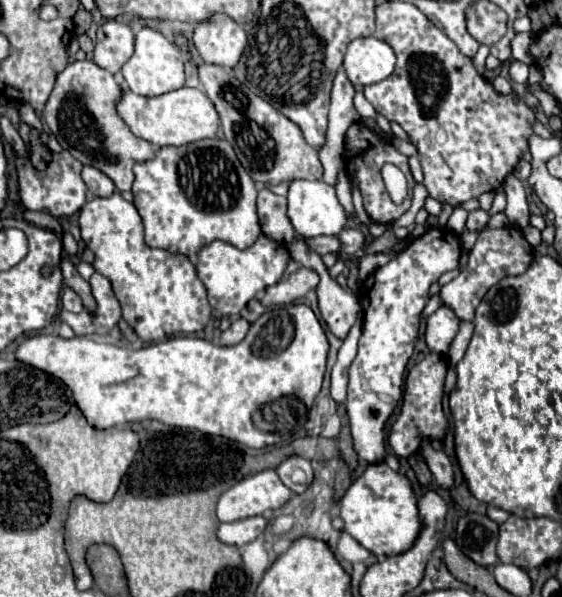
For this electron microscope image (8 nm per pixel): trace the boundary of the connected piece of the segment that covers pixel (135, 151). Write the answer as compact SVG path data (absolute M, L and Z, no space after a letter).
M87 59L75 61L57 75L55 89L43 109L43 117L63 149L67 149L83 165L103 171L111 177L119 191L131 191L133 167L141 161L153 159L153 147L145 139L135 137L117 115L115 103L119 97L121 87L109 71Z

